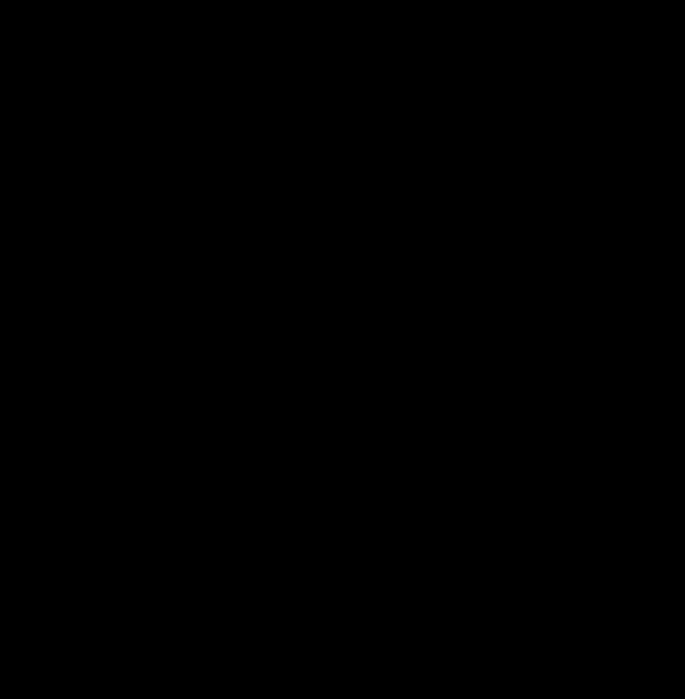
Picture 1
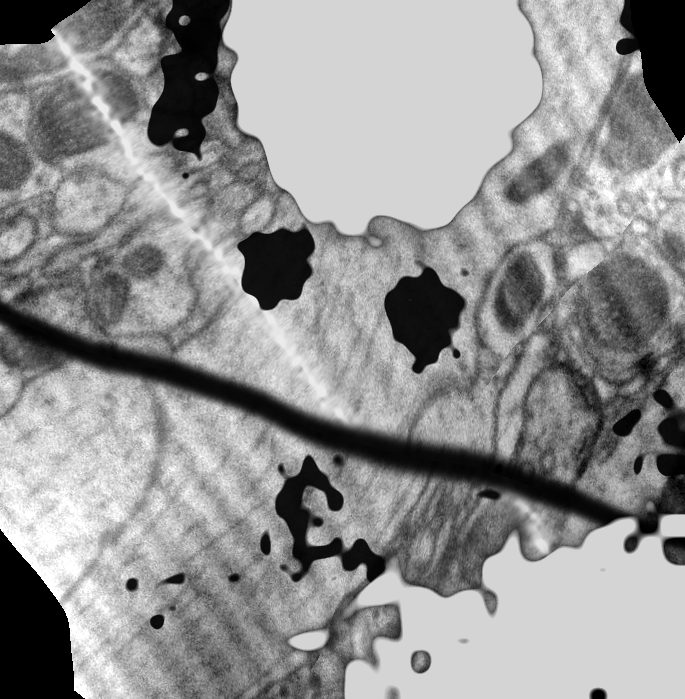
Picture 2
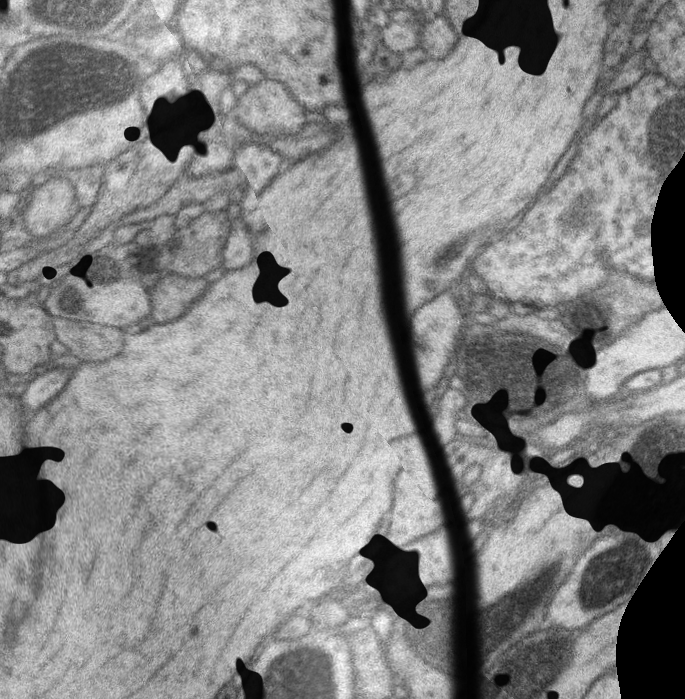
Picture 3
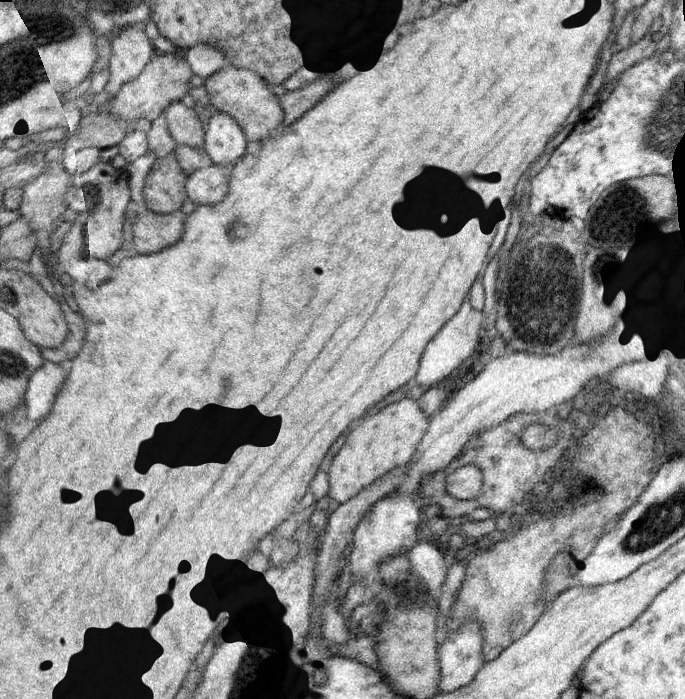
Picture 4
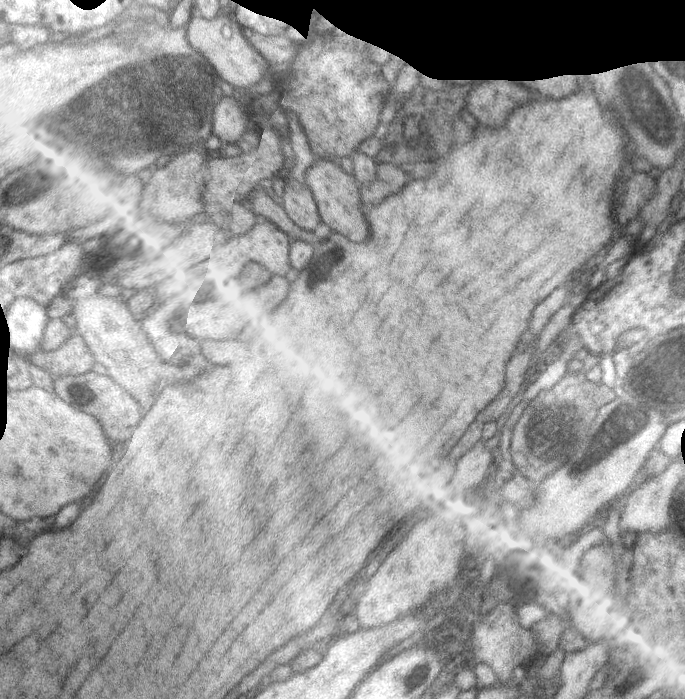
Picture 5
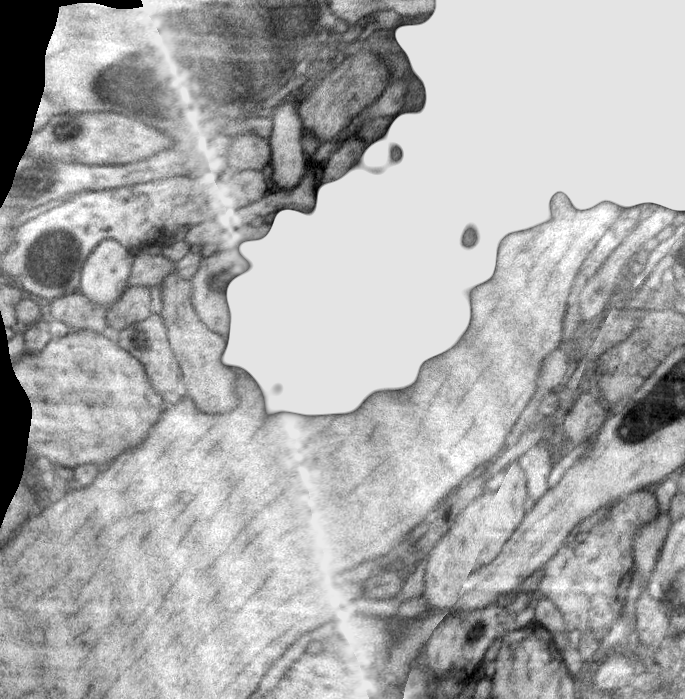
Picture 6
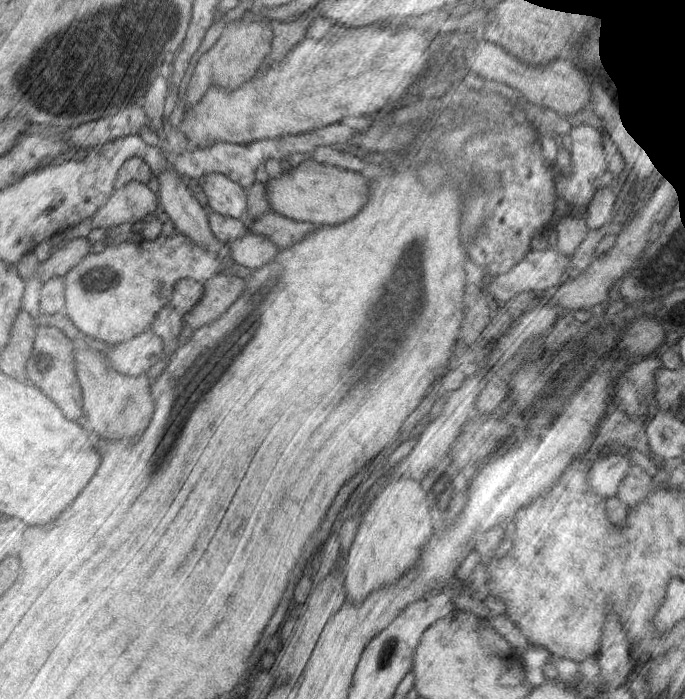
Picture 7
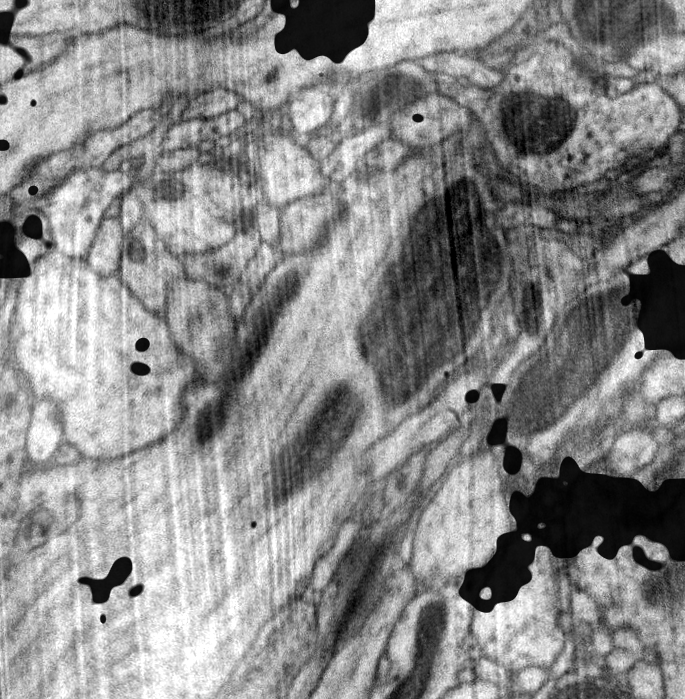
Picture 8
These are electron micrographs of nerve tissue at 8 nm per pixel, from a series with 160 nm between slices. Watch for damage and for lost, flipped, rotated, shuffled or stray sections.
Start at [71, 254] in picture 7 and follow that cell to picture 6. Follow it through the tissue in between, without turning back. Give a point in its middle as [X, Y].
[152, 267]

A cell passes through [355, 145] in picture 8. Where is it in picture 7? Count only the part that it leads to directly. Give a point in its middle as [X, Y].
[257, 250]

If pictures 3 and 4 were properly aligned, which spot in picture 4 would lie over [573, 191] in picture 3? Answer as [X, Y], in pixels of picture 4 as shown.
[604, 122]

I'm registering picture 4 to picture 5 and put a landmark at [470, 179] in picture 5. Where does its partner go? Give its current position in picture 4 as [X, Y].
[447, 63]

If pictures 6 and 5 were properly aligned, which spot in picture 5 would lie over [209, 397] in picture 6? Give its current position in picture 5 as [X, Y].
[187, 404]

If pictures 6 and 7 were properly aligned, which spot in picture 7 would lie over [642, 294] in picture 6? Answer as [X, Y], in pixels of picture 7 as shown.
[549, 299]

